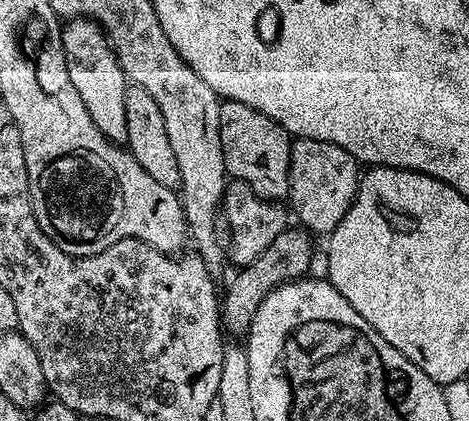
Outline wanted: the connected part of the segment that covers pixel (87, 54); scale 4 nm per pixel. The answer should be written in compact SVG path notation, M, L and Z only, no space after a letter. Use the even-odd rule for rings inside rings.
M75 17L64 22L61 30L63 55L67 59L67 75L71 75L71 84L79 91L87 115L95 122L95 127L103 131L108 141L124 146L127 142L127 91L130 82L123 67L111 47L108 37L95 21L87 17Z

